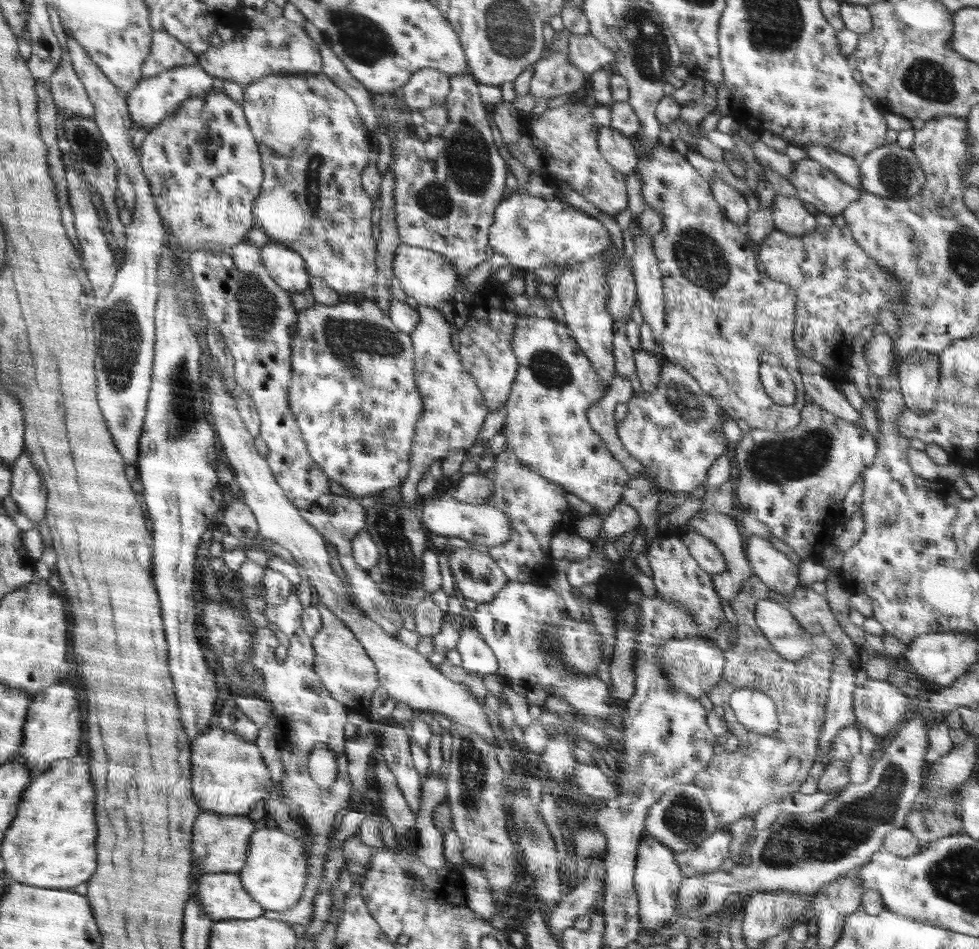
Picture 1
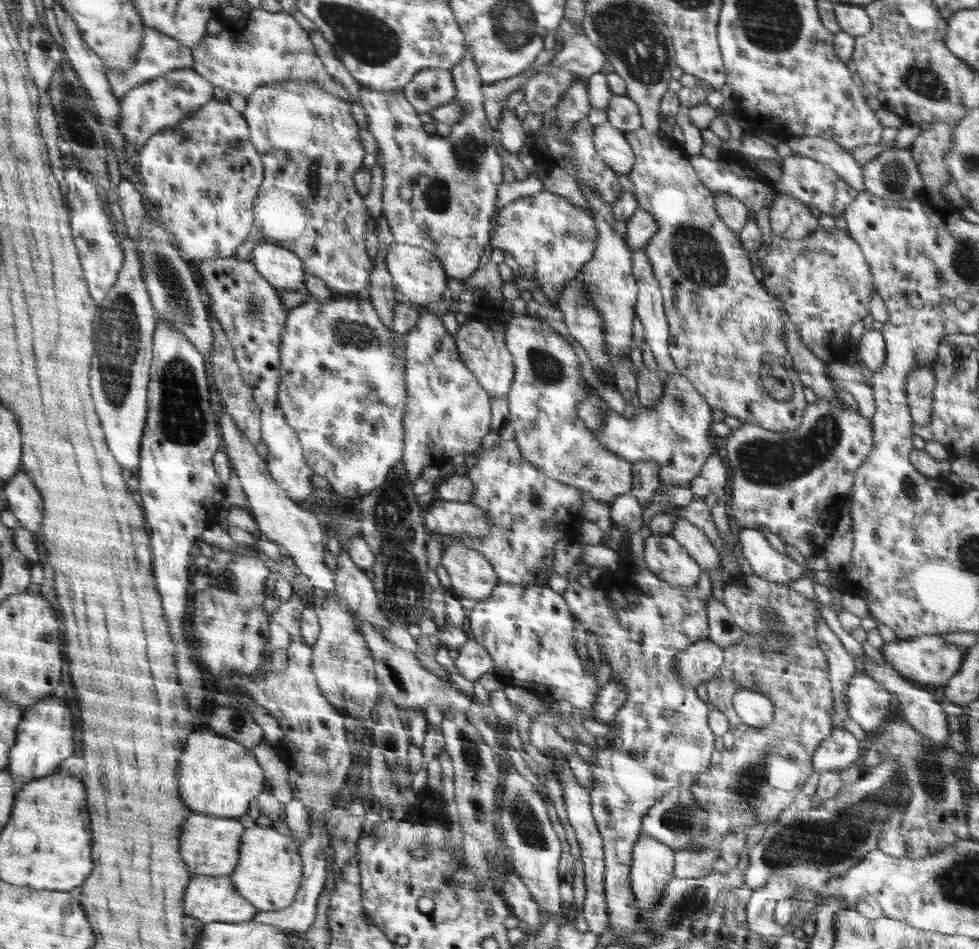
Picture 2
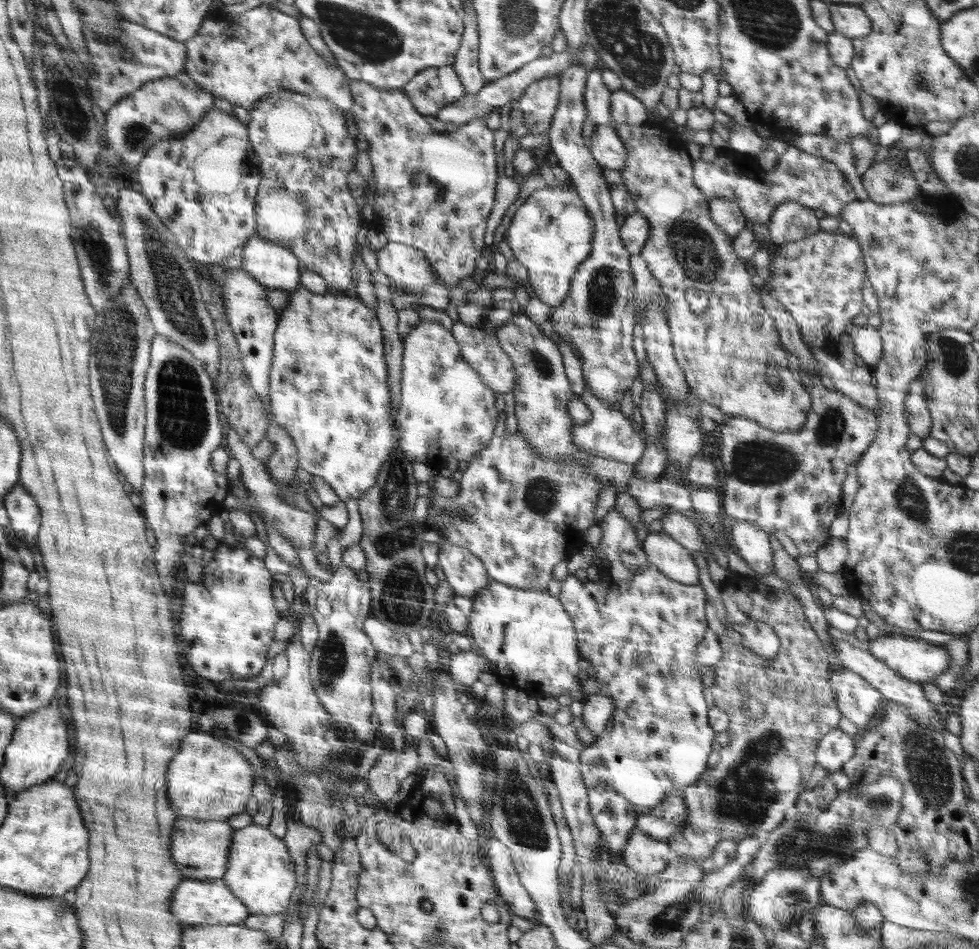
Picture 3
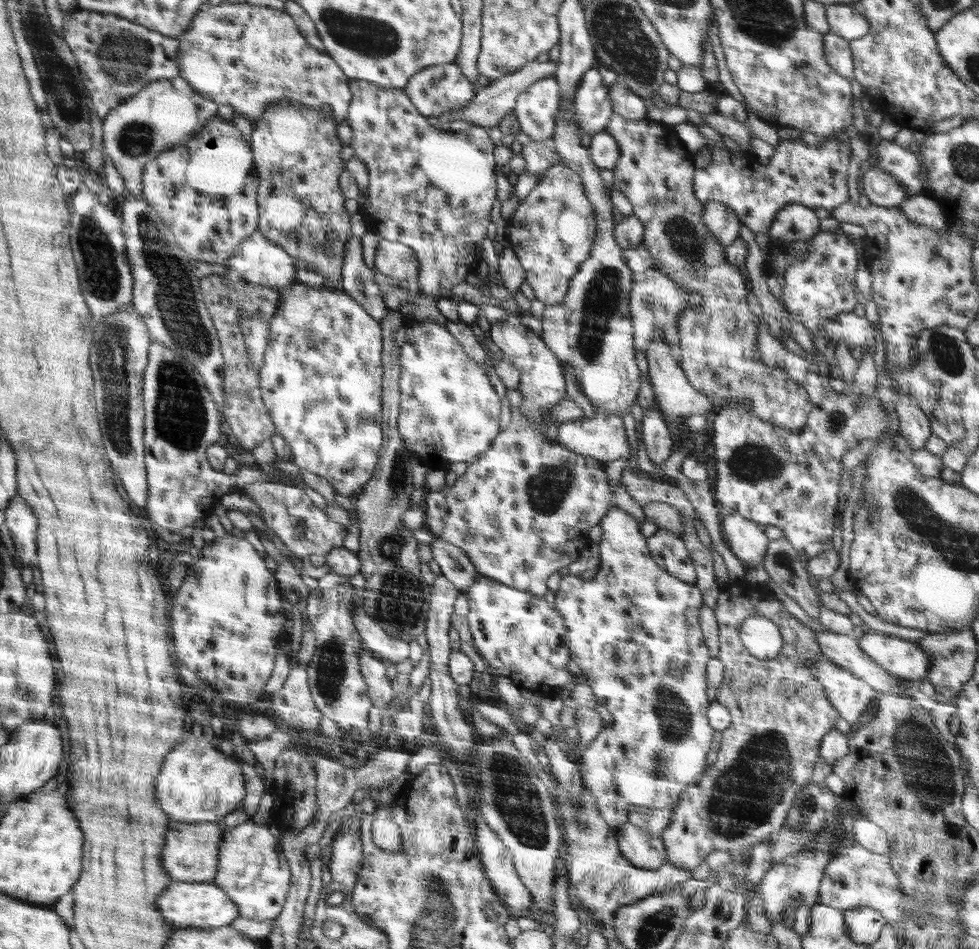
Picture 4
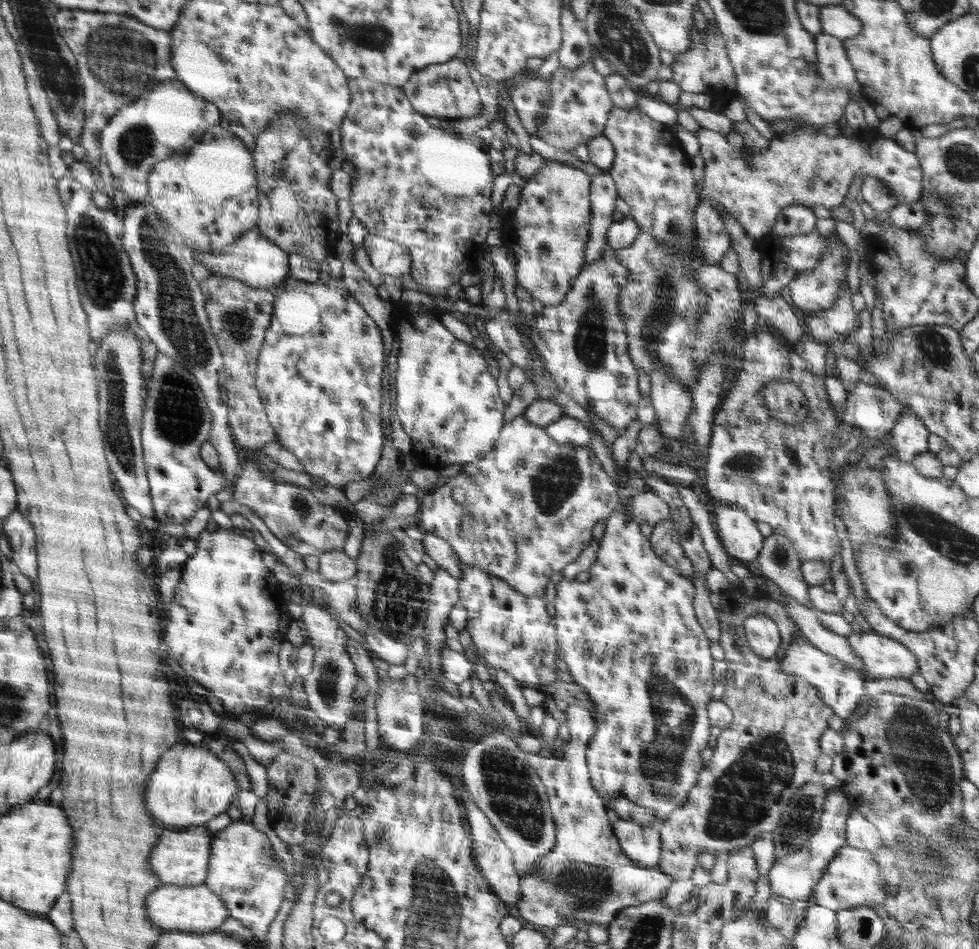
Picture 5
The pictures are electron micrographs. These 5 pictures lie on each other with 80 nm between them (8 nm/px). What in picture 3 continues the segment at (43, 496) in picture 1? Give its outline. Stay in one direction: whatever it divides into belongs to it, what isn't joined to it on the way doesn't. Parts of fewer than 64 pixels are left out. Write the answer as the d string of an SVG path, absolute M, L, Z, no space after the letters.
M21 481L3 498L3 506L8 513L12 536L23 542L28 548L34 546L36 534L40 528L40 508L36 506L33 495L25 490Z

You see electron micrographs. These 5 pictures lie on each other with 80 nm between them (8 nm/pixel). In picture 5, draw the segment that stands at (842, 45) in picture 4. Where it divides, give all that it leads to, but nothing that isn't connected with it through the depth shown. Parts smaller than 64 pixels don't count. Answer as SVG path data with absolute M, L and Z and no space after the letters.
M820 33L815 38L817 73L828 86L845 86L850 90L857 85L853 66L850 64L842 41L835 36Z

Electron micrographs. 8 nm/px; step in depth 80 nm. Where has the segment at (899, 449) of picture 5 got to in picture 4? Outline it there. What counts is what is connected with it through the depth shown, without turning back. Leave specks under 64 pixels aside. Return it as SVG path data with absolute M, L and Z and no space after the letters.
M901 396L895 406L899 435L910 444L911 452L920 450L931 434L930 421L911 396Z

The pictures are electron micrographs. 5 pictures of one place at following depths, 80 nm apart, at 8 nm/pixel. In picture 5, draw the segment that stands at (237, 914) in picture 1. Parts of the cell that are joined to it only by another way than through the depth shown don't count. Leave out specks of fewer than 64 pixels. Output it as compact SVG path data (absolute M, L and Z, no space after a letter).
M205 883L196 886L162 885L147 901L146 911L148 917L165 933L170 931L207 933L216 930L217 926L224 924L230 918L224 900Z

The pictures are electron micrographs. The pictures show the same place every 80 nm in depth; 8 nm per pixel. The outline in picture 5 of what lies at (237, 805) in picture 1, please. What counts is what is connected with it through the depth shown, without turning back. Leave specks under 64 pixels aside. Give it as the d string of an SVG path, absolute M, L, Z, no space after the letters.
M178 743L161 758L157 770L148 780L146 807L149 814L160 819L164 830L184 830L206 824L226 812L234 794L240 793L236 777L214 752L204 744Z

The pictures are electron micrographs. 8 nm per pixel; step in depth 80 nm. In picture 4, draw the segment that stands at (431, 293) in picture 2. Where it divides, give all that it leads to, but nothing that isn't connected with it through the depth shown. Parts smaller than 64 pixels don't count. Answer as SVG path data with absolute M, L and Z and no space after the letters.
M381 239L375 251L374 266L396 283L414 287L418 280L419 262L409 246L398 241Z

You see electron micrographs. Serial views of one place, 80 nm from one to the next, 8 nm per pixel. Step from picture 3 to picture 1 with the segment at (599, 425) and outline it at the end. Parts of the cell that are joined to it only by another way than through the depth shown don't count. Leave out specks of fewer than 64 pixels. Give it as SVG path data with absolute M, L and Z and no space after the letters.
M661 361L659 383L654 390L633 394L626 419L615 425L616 434L630 456L653 472L655 482L672 492L688 492L701 484L715 458L732 444L724 437L719 404L678 363Z

